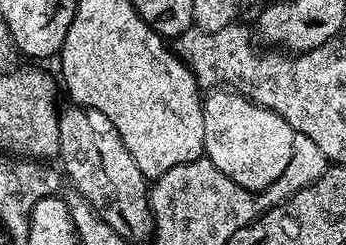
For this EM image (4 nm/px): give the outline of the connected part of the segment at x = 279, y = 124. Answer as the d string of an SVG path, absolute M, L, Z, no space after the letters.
M211 90L202 97L203 151L221 174L248 190L268 188L289 166L296 132L273 110L265 110L230 90Z

